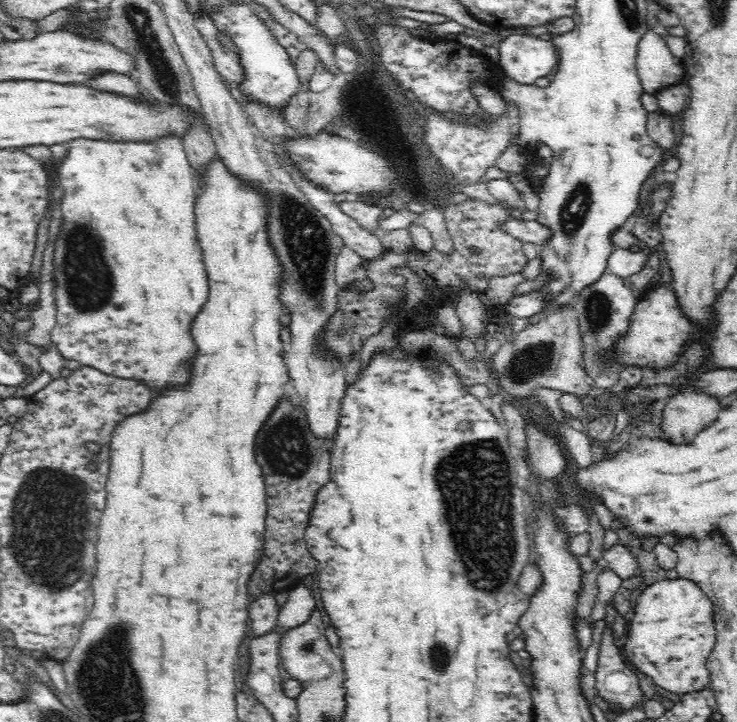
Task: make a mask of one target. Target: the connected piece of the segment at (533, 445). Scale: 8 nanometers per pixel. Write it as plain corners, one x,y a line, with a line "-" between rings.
527,426
525,428
528,438
528,454
530,454
530,466
546,478
554,478
562,474
564,456
556,444
555,437
548,436
538,427

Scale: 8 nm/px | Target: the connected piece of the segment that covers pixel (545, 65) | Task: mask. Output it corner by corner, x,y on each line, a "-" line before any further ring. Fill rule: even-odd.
511,34
500,40
497,49
499,61
496,66
500,68
502,75
523,85
532,85
537,79
546,77
557,62
552,41
543,40
537,35

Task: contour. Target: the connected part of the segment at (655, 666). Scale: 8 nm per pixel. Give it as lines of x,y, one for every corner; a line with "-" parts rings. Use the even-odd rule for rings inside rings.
682,577
665,579
642,588
638,598
634,600
632,618
626,620
626,640
620,646
620,656
626,658
628,666
632,665
645,674
655,688
660,687
680,696
705,691
710,679
704,662
706,654
710,652
711,643
714,642
713,634
710,605
707,604
706,597
698,592
698,587

